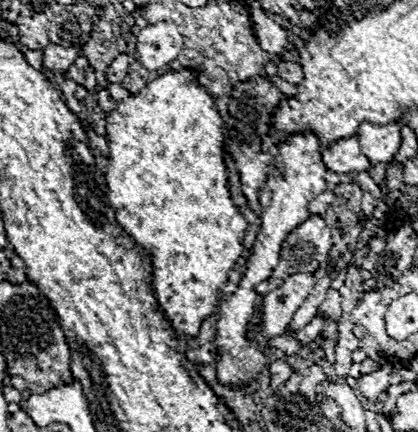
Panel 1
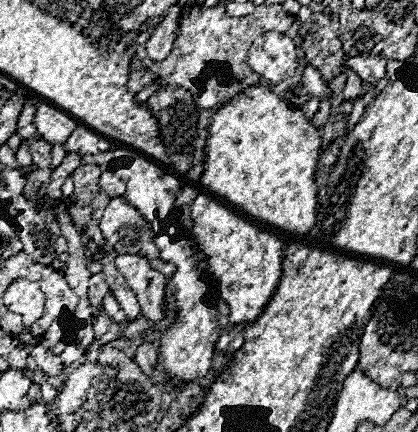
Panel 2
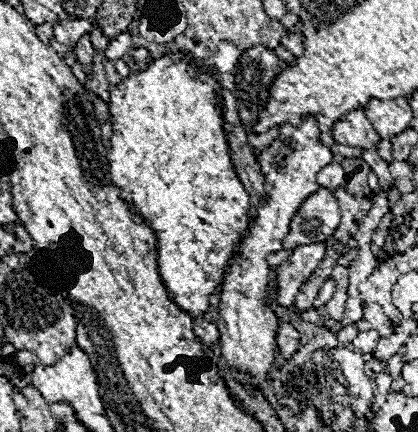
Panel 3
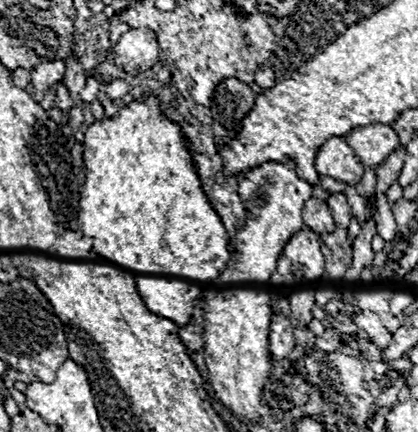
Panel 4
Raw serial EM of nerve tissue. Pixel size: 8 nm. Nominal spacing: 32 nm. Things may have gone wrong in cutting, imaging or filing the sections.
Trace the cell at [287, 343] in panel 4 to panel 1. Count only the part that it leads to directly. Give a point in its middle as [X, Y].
[280, 371]

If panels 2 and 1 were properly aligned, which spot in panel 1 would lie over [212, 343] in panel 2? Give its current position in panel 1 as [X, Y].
[216, 356]

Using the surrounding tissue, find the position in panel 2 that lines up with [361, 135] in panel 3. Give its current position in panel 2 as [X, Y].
[81, 141]

